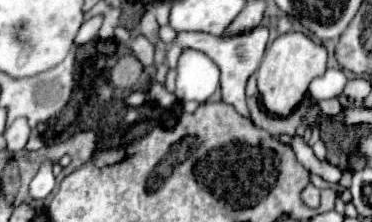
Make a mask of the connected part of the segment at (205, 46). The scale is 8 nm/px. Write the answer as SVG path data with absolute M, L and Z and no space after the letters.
M258 26L258 28L246 30L246 32L240 32L240 34L232 34L232 36L210 36L210 34L204 34L204 32L180 32L176 42L168 48L166 64L170 68L176 68L176 62L178 62L180 52L184 48L194 48L194 50L200 50L200 52L208 54L218 64L218 68L222 72L222 78L220 78L222 100L226 104L232 104L238 114L250 118L248 104L246 104L246 80L258 70L258 66L262 62L262 56L268 48L268 36L270 36L270 32L268 32L266 26Z

